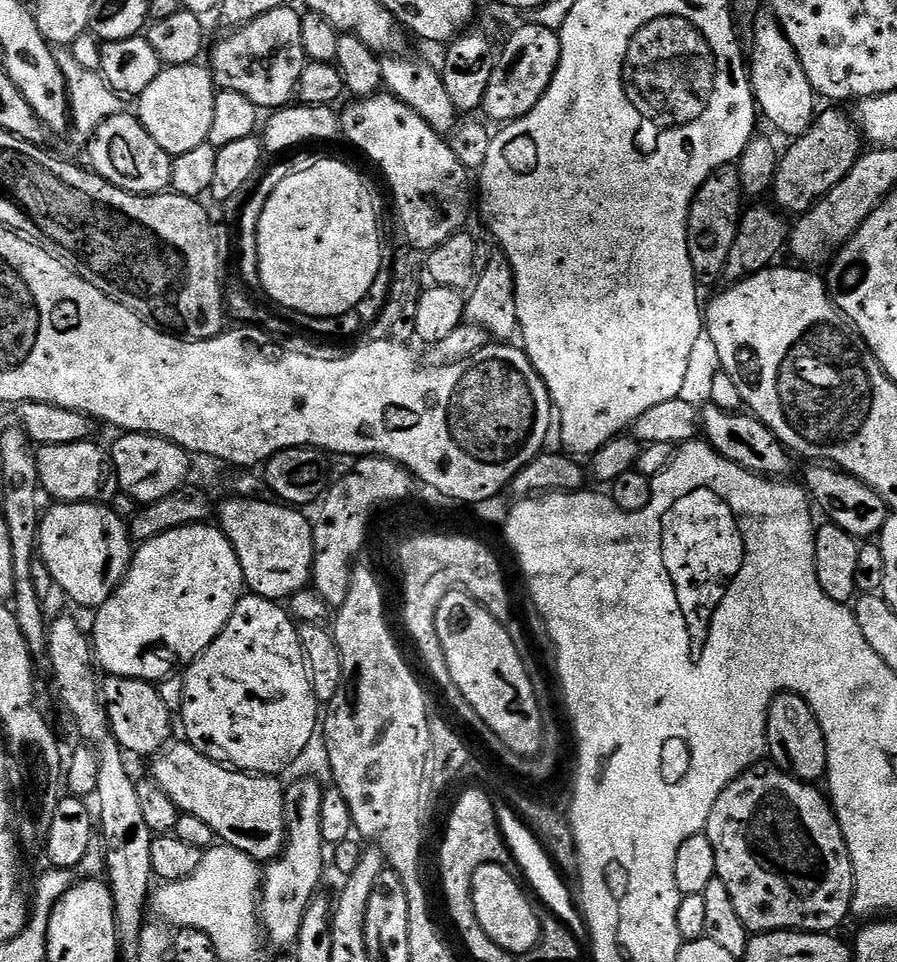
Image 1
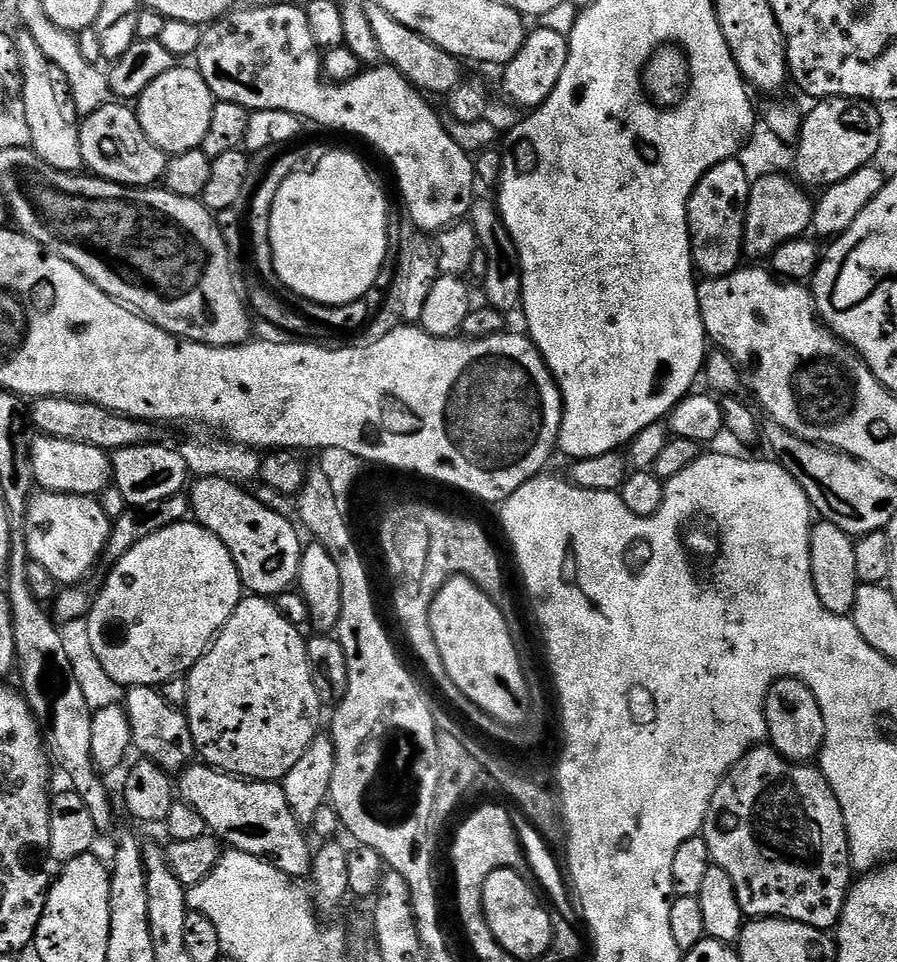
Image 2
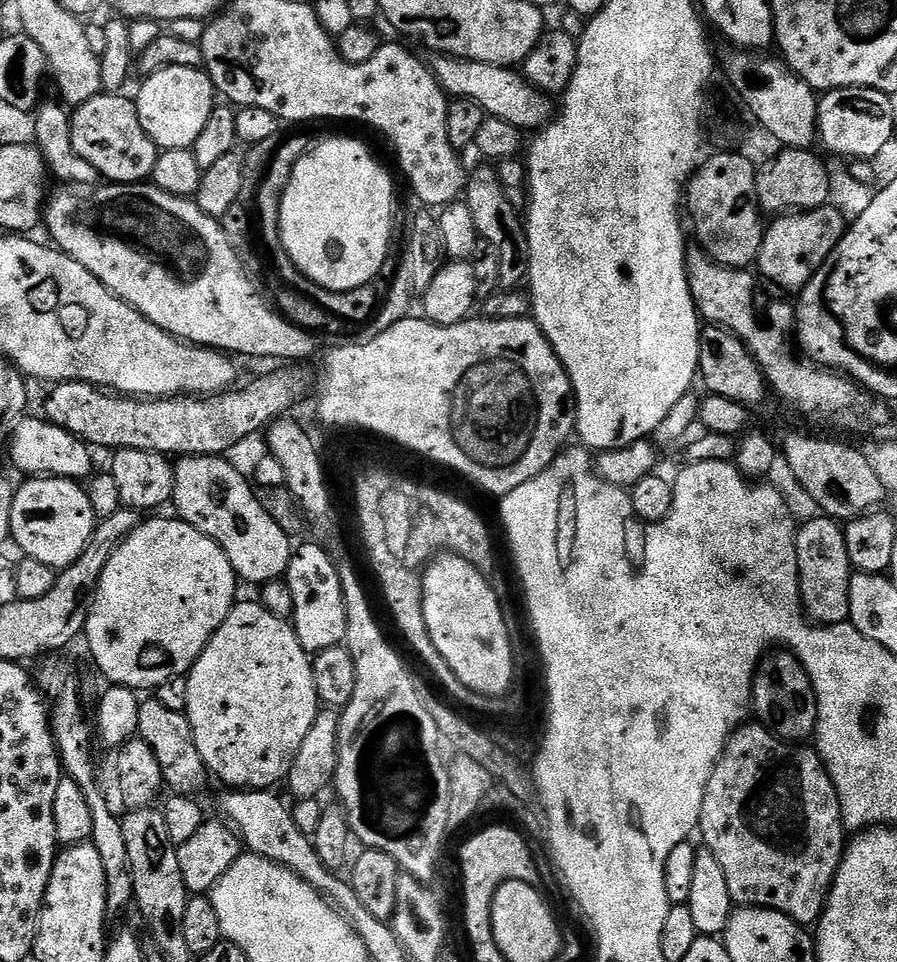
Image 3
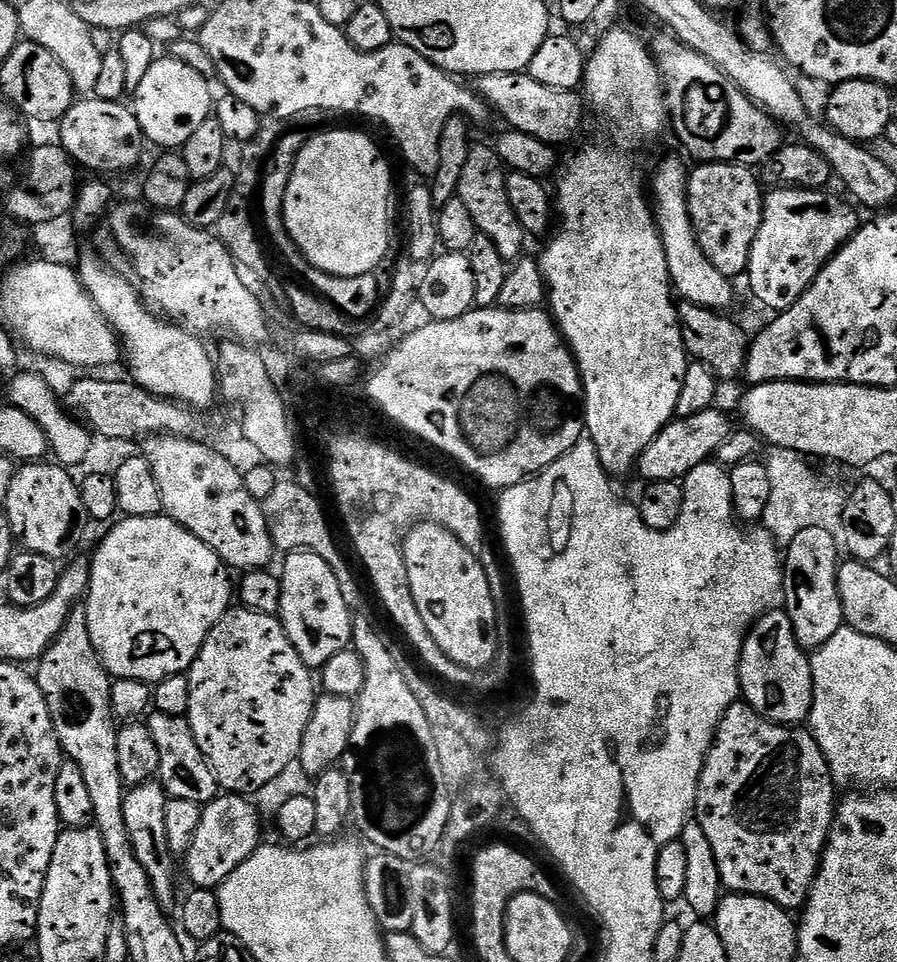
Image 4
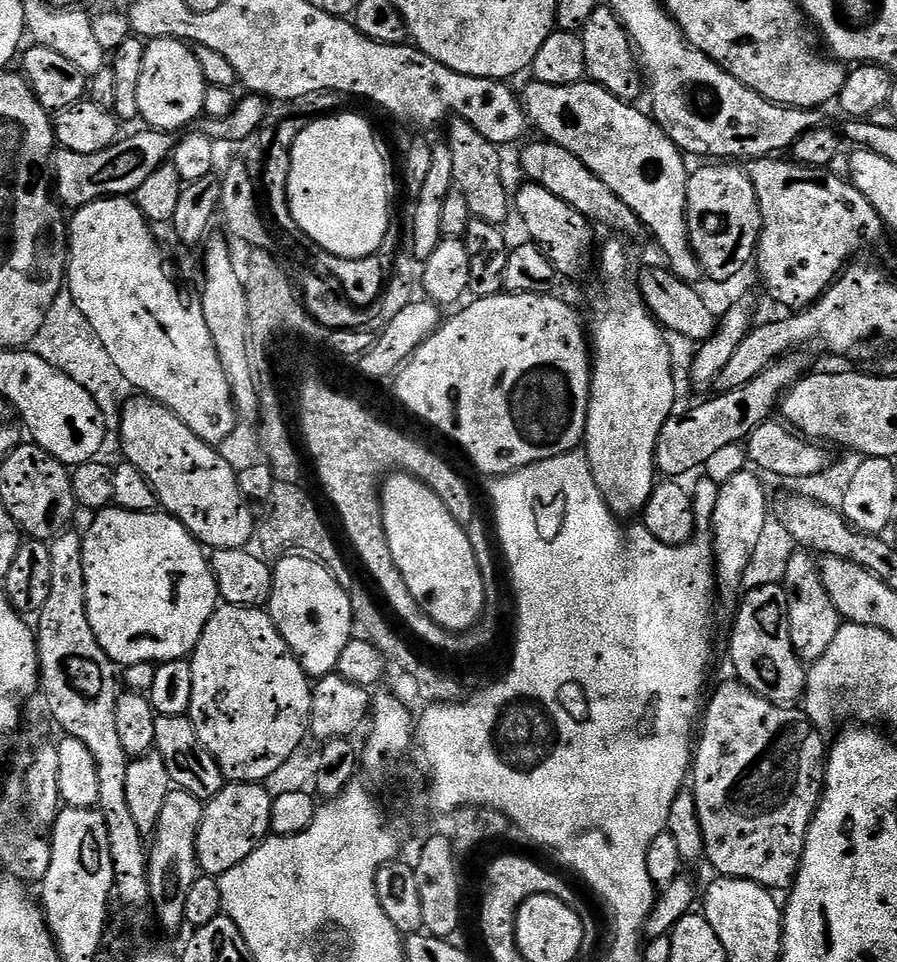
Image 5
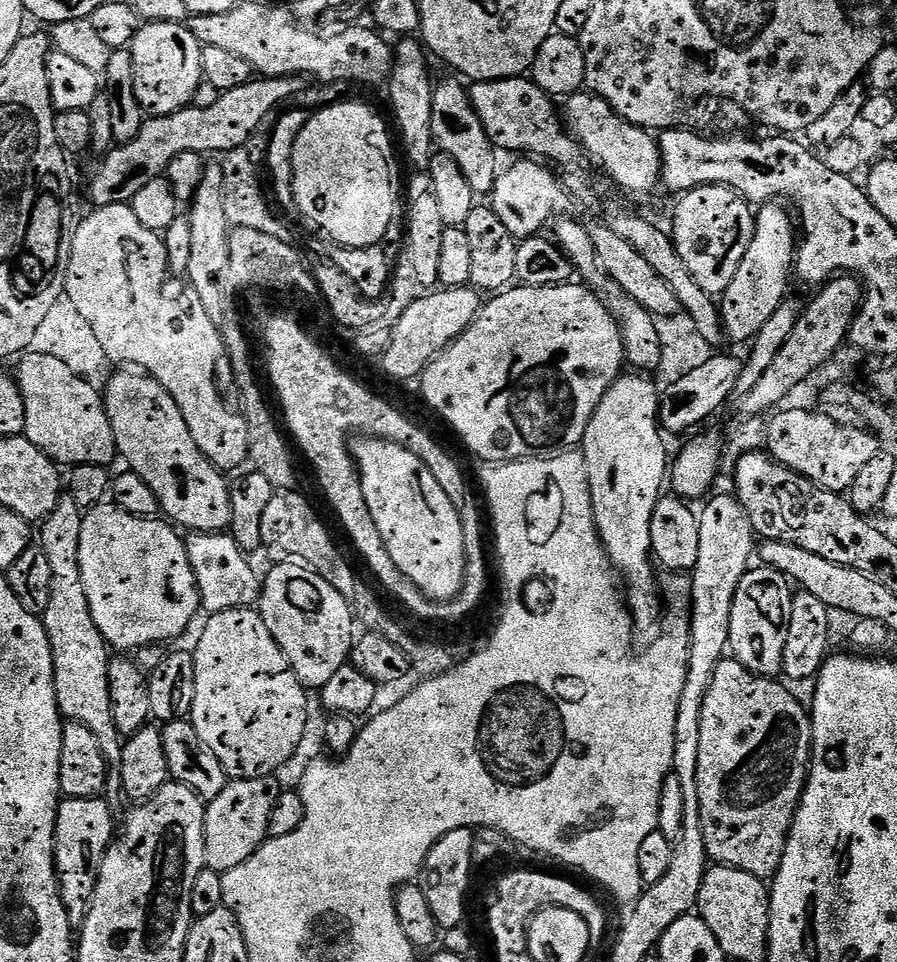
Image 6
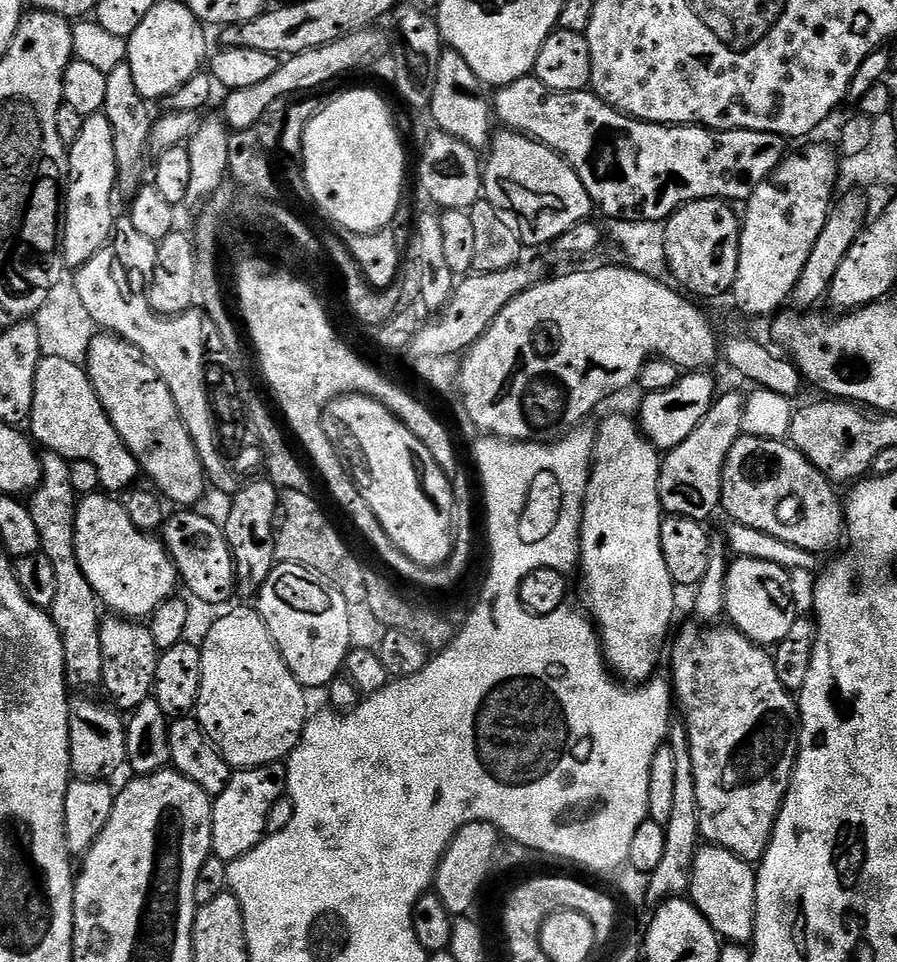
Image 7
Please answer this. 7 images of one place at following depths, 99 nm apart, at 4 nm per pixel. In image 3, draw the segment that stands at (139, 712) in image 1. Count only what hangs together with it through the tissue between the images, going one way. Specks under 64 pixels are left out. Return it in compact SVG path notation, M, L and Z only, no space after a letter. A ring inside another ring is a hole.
M148 698L141 703L138 714L138 736L154 750L154 758L158 758L158 766L162 766L162 778L165 785L173 793L192 796L204 784L206 769L202 762L202 754L198 754L198 746L194 746L194 738L190 730L190 722L184 712L166 710L162 702Z

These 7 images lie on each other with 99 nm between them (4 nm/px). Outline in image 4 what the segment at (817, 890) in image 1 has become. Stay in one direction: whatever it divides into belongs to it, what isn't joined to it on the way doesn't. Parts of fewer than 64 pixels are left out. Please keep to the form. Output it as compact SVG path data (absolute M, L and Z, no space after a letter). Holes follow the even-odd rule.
M737 702L728 707L724 711L724 717L716 731L712 748L704 758L704 769L696 787L696 806L694 809L694 818L700 823L702 830L706 830L706 839L714 849L714 862L718 862L721 885L732 894L761 896L770 902L774 902L779 908L803 909L808 902L808 895L812 889L816 872L820 868L820 860L824 857L824 846L828 843L832 823L836 820L836 809L838 807L836 791L838 791L838 785L832 779L830 766L818 746L815 735L807 727L774 724L771 720L767 720L765 716L757 714L746 702Z

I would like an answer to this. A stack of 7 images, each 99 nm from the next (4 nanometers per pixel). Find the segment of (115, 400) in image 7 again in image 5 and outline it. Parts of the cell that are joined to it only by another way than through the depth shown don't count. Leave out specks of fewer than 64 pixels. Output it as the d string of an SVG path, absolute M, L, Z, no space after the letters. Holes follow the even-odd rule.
M133 398L129 400L127 404L123 405L120 413L118 435L120 435L120 448L124 451L123 459L127 461L127 463L133 464L133 466L146 478L146 482L150 482L150 486L154 490L159 507L178 522L182 522L182 526L186 526L188 533L196 540L199 540L205 549L215 550L221 548L222 550L234 550L235 548L248 548L249 545L251 545L251 540L253 543L254 528L252 532L252 512L250 509L244 508L248 506L246 506L246 501L238 490L238 482L236 481L237 473L227 464L226 459L223 458L220 451L213 447L213 445L202 442L202 438L198 438L198 434L194 434L194 430L190 430L190 426L186 426L182 422L182 418L178 418L171 410L166 406L159 404L156 400Z

